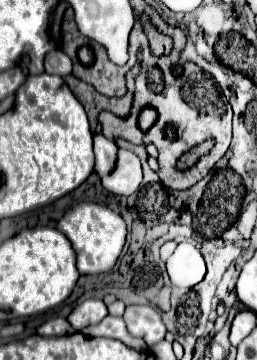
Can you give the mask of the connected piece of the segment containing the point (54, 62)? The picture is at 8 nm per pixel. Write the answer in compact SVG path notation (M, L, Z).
M58 47L46 54L44 64L46 64L46 72L48 72L48 74L66 76L66 74L70 74L70 72L73 71L72 60Z

